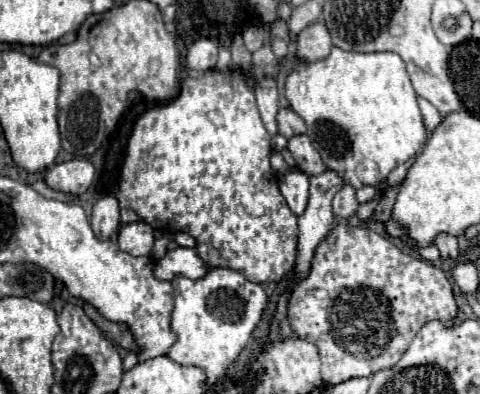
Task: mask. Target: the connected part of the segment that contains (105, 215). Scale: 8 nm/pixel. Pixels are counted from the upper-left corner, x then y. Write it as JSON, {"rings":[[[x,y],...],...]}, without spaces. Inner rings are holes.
{"rings":[[[112,193],[102,195],[94,203],[90,225],[92,225],[94,233],[102,239],[106,239],[106,237],[110,237],[118,231],[118,227],[120,227],[120,207],[118,207],[116,195],[112,195]]]}

